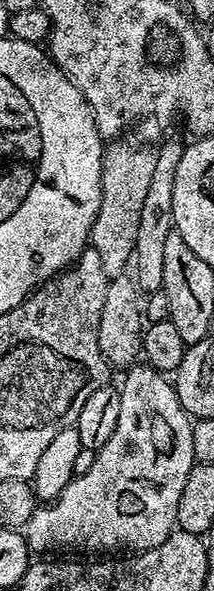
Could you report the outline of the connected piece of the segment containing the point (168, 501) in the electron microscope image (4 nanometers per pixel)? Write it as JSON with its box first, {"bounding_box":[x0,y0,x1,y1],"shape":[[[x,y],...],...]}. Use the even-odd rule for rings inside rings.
{"bounding_box":[24,366,196,554],"shape":[[[135,366],[125,373],[126,381],[120,384],[120,418],[116,418],[116,430],[112,430],[112,438],[108,438],[108,442],[103,448],[97,449],[92,462],[92,470],[88,470],[88,474],[83,476],[75,476],[70,481],[64,491],[56,500],[43,503],[35,508],[32,518],[26,523],[24,535],[26,544],[30,547],[31,553],[34,554],[50,554],[53,548],[91,548],[94,554],[114,554],[117,548],[126,548],[127,553],[143,552],[149,548],[160,546],[160,542],[164,542],[174,533],[178,522],[177,510],[180,506],[180,494],[184,494],[184,482],[188,482],[188,474],[192,470],[192,466],[196,463],[194,458],[192,430],[194,429],[192,417],[186,413],[184,406],[178,397],[177,387],[173,383],[170,384],[163,373],[157,372],[156,369],[149,366]]]}

